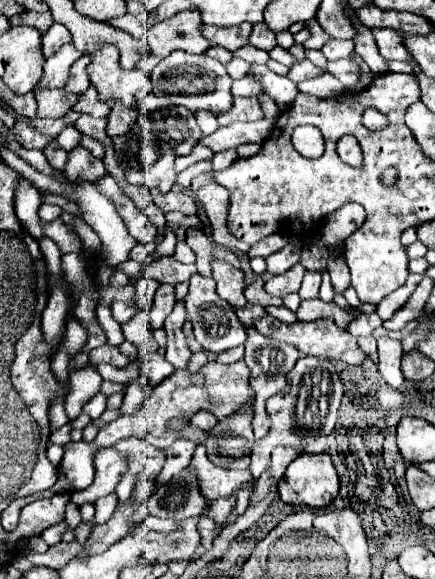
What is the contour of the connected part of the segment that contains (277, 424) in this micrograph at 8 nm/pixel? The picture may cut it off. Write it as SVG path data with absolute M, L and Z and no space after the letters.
M301 357L297 365L289 371L287 379L289 379L289 387L283 393L267 399L267 413L271 419L269 433L261 437L259 441L255 441L253 445L249 471L257 479L263 471L269 469L271 451L277 445L297 447L299 443L307 439L317 439L321 435L327 437L333 433L335 423L337 423L337 411L343 397L343 383L333 371L325 371L317 357Z

